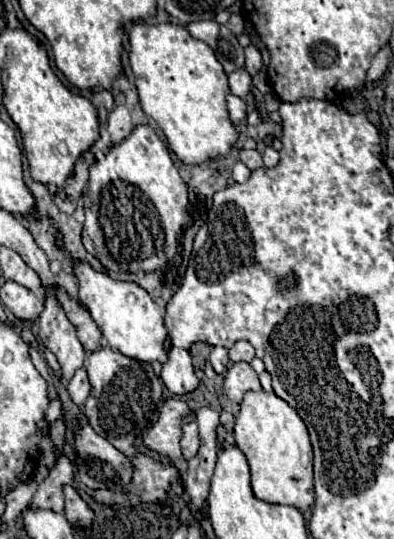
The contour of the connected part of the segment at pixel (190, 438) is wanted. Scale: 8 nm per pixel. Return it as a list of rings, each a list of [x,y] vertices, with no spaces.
[[[188,415],[186,425],[184,425],[184,437],[182,437],[184,459],[192,459],[198,453],[198,447],[200,447],[200,439],[198,439],[196,421],[194,421],[194,415]]]

